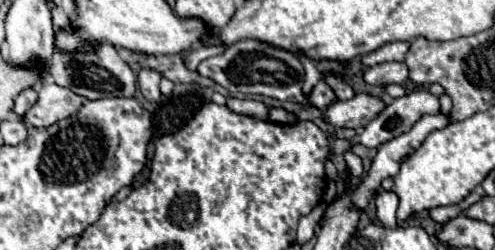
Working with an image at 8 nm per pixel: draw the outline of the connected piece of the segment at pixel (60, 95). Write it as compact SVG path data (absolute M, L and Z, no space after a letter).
M44 81L38 87L38 93L40 93L38 103L24 115L24 119L34 127L48 127L54 125L56 121L62 121L72 113L78 113L86 101L72 89L60 87L50 81Z

